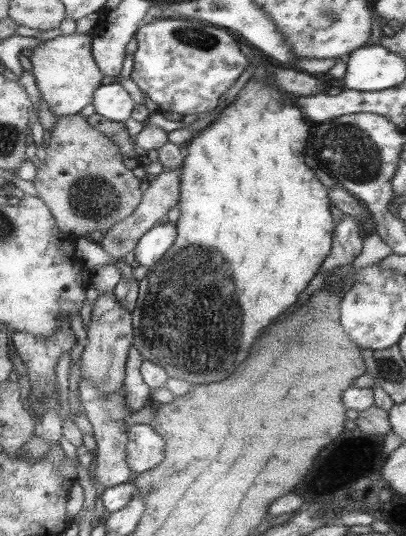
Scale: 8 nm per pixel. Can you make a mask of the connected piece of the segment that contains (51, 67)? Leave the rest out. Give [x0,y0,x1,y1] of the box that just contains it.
[28,32,103,117]

